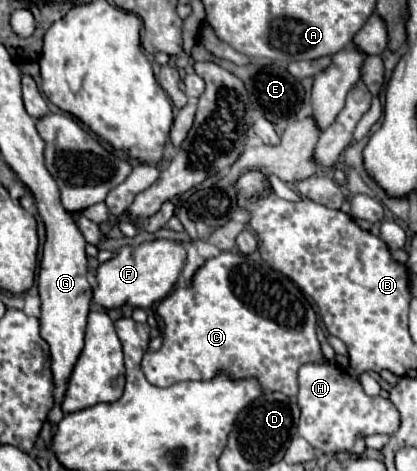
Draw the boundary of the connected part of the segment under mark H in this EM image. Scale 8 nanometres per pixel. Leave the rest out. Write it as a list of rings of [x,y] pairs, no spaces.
[[[308,362],[298,370],[298,406],[302,410],[298,434],[306,438],[316,450],[324,454],[336,454],[352,450],[358,436],[394,434],[398,430],[398,410],[382,396],[368,396],[360,384],[346,376],[332,362]]]

